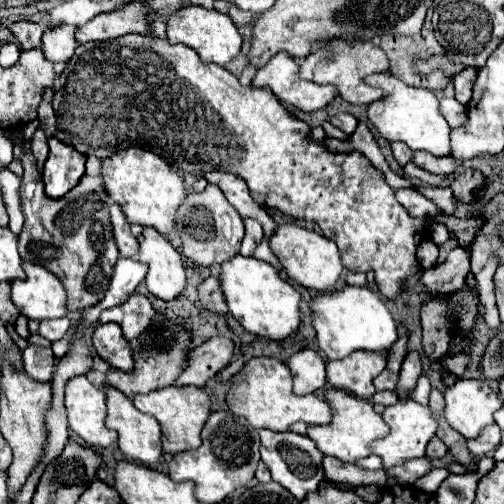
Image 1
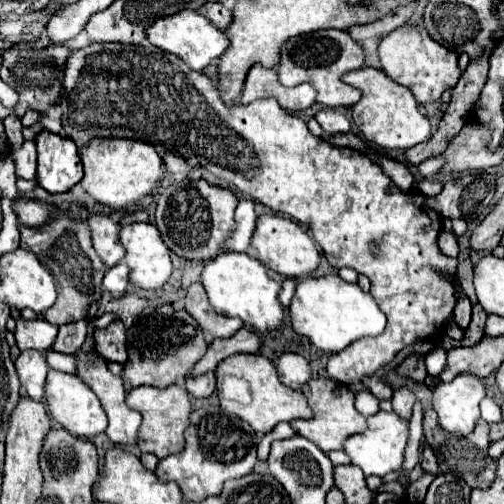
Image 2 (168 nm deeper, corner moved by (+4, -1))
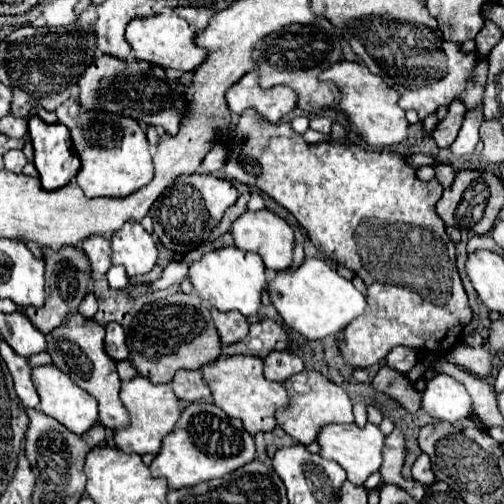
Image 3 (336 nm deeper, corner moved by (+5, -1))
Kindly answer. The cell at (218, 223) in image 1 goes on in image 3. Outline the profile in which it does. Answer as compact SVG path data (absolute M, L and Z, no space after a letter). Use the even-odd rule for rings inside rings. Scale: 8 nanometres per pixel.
M179 175L171 187L167 187L161 197L153 203L149 215L153 217L155 235L161 245L173 253L187 255L195 247L203 245L211 231L221 223L225 209L229 209L237 201L237 189L227 181L215 175Z

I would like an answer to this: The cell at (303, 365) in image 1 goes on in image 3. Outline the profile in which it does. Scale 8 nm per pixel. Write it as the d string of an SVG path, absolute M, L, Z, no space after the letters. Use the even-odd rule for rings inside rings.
M273 351L265 357L265 377L277 383L285 383L291 375L301 373L303 369L301 357L289 351Z

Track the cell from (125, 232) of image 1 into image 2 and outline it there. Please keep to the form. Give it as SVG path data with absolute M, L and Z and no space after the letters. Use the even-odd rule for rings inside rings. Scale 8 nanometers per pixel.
M104 213L90 215L88 225L90 225L90 233L92 233L92 245L98 253L98 257L102 259L102 263L106 267L118 265L124 257L124 249L122 249L120 237L118 237L120 225L110 215L104 215Z

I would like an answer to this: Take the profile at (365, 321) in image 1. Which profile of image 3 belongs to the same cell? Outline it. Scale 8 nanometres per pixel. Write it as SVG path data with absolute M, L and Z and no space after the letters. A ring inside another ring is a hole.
M305 259L303 265L293 273L279 271L275 279L269 281L267 291L271 293L271 301L283 321L311 341L325 339L327 335L337 335L367 309L363 293L359 293L351 281L343 279L321 259Z

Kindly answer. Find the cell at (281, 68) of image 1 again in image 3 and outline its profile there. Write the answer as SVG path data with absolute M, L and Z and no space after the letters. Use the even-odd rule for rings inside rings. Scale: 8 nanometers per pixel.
M249 71L227 91L227 105L235 115L253 107L261 117L277 123L297 107L297 93L285 85L263 89L257 71Z

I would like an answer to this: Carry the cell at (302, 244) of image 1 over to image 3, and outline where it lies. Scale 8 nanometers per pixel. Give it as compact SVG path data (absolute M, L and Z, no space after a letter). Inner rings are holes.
M261 209L261 211L245 211L233 225L231 225L231 233L235 239L235 245L239 249L245 249L249 253L257 253L261 255L263 263L267 269L273 271L283 271L287 267L291 267L293 263L293 249L295 249L295 233L291 229L291 225L281 219L279 215Z

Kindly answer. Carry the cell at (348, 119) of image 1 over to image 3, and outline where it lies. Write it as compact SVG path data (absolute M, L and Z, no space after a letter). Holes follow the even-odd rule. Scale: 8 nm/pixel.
M311 117L311 129L315 129L315 131L321 131L321 133L331 133L331 125L333 125L333 121L329 119L329 117Z

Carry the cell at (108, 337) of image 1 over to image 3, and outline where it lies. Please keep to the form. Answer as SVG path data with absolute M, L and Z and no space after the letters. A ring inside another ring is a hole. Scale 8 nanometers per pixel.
M109 323L109 325L105 325L105 329L107 329L105 351L109 353L109 357L113 357L115 361L127 359L127 345L125 345L123 327L119 323Z

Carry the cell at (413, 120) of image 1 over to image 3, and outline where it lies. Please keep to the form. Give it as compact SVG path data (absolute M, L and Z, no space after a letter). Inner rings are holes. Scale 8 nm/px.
M339 61L333 67L321 73L321 79L335 81L343 93L339 109L347 115L351 125L357 129L361 139L371 147L391 147L403 143L409 135L409 121L405 119L405 111L399 107L399 93L385 83L383 77L373 75L365 69L363 63L355 61Z

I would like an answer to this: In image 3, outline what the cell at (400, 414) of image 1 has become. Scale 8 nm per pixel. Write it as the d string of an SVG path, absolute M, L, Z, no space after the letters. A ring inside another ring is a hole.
M367 423L365 427L357 425L325 425L317 437L317 443L321 445L321 455L325 459L337 461L345 471L347 479L355 485L363 485L365 479L371 473L377 473L383 465L383 447L385 447L385 435L379 429L379 425Z

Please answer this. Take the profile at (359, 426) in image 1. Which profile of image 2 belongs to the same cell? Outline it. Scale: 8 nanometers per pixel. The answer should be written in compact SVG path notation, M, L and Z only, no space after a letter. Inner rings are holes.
M314 377L306 385L302 385L302 393L308 399L308 405L312 407L314 415L312 415L312 419L290 421L290 425L298 435L306 437L314 445L318 445L322 451L342 449L342 441L346 441L346 437L350 437L354 433L362 433L366 429L366 419L356 411L354 393L350 391L350 387L346 387L338 381L326 379L326 377Z

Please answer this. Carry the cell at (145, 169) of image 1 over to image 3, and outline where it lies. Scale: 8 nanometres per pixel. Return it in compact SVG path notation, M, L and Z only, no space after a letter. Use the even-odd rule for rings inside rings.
M101 109L81 113L77 127L71 131L71 141L81 159L75 181L87 197L127 197L153 179L147 135L131 117L103 113Z

